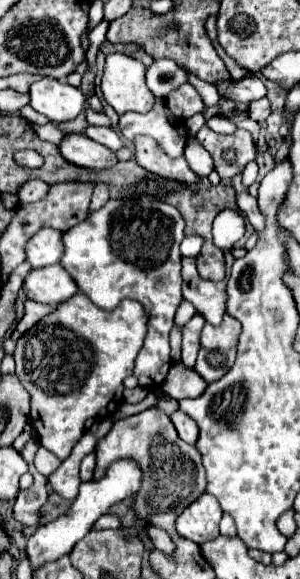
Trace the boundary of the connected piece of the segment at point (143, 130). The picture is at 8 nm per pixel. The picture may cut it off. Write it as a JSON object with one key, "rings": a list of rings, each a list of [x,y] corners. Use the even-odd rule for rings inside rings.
{"rings":[[[156,98],[156,104],[146,114],[126,112],[120,116],[120,132],[130,142],[136,136],[150,136],[156,140],[156,144],[168,152],[172,158],[178,158],[184,154],[188,130],[182,120],[178,120],[164,98]]]}

